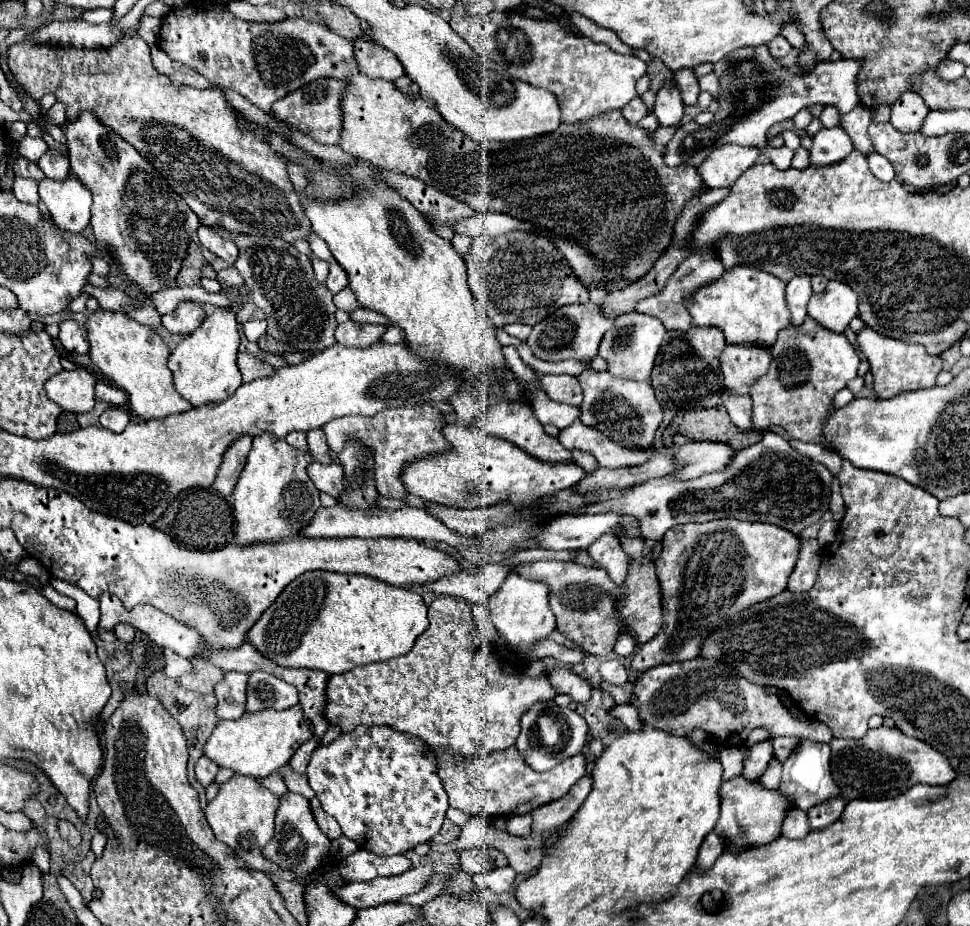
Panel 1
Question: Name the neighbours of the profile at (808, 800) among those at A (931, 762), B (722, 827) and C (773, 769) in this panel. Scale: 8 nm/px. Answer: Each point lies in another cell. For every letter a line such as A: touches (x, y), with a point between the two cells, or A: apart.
A: touches (831, 770)
B: touches (783, 797)
C: touches (780, 776)

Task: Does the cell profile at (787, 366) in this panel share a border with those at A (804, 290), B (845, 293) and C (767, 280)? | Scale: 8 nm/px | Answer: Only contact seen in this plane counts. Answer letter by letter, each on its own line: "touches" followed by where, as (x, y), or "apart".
A: touches (802, 323)
B: touches (823, 327)
C: touches (778, 333)

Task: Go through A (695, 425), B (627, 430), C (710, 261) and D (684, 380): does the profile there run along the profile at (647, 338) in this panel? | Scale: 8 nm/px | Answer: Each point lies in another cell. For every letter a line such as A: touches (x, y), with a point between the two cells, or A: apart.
A: apart
B: touches (627, 377)
C: touches (654, 316)
D: touches (657, 355)

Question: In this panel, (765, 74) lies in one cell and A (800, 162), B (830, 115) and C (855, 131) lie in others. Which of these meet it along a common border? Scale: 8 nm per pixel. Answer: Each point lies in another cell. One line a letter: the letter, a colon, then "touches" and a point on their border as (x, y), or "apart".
A: touches (791, 158)
B: touches (836, 108)
C: touches (851, 110)

